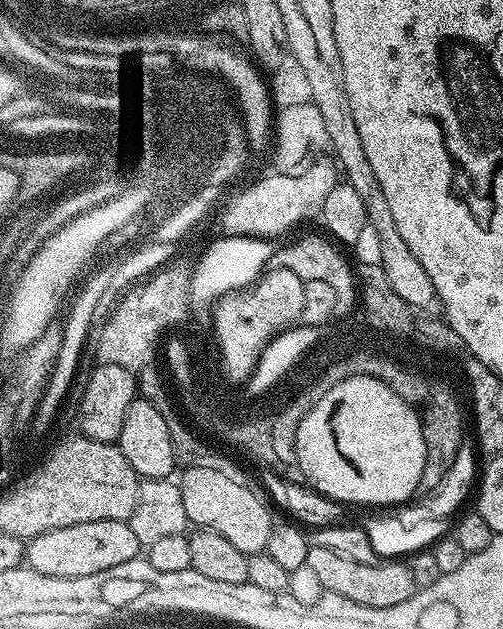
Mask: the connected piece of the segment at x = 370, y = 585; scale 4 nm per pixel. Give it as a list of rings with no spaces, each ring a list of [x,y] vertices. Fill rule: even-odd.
[[[313,547],[307,552],[306,569],[327,589],[328,595],[349,596],[349,600],[357,600],[357,604],[365,604],[369,608],[393,608],[393,604],[401,604],[401,600],[409,600],[416,592],[416,584],[408,563],[403,560],[381,560],[377,564],[361,564],[328,547]]]

